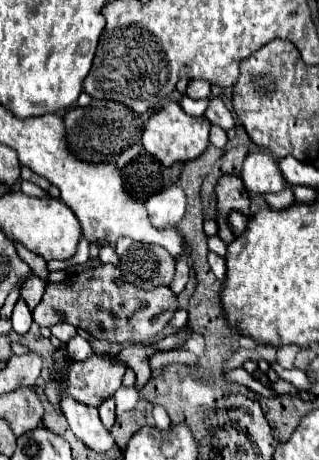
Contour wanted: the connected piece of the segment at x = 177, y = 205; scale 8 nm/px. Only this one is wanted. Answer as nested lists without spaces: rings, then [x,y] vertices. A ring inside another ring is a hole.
[[[169,185],[147,197],[145,201],[149,219],[155,227],[177,225],[185,215],[185,193],[179,185]]]

